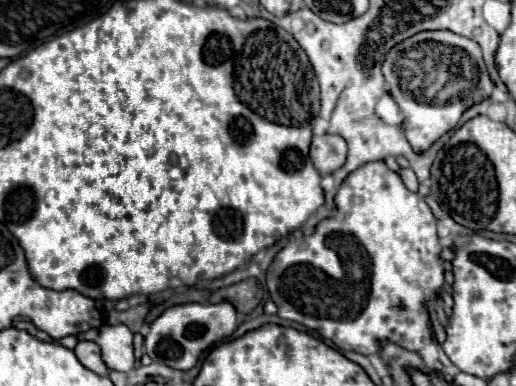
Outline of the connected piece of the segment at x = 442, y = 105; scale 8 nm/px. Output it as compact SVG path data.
M447 30L419 32L397 44L397 48L391 48L383 62L383 76L389 94L405 114L405 136L417 152L427 150L439 136L459 122L459 116L471 104L481 102L493 90L479 44Z

